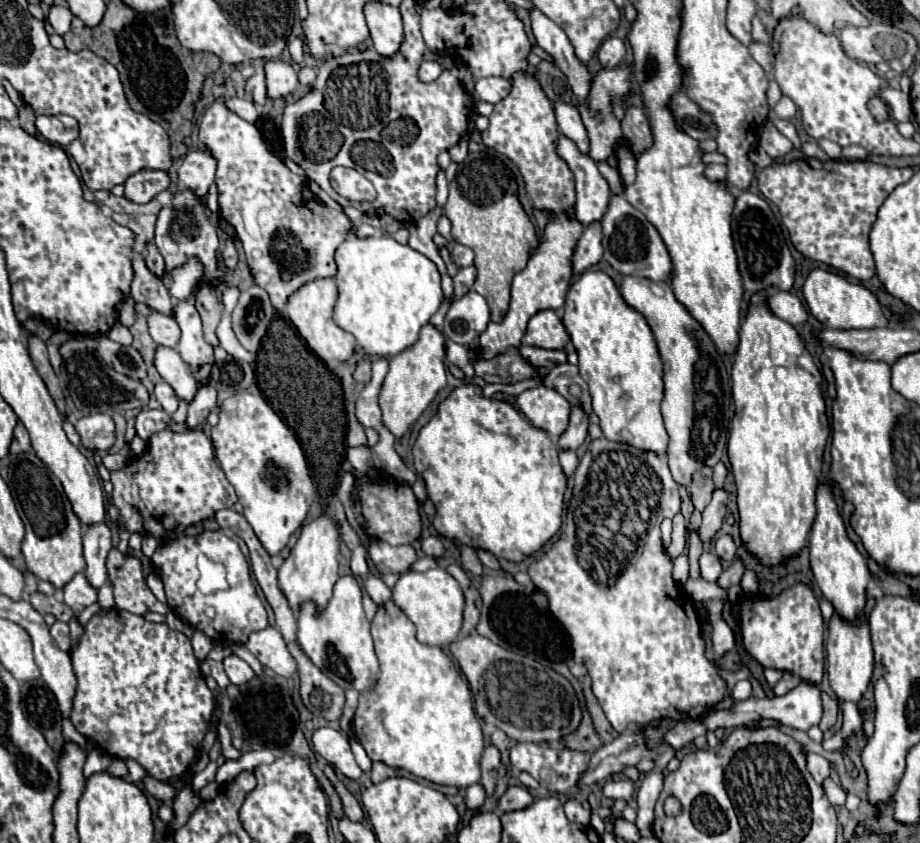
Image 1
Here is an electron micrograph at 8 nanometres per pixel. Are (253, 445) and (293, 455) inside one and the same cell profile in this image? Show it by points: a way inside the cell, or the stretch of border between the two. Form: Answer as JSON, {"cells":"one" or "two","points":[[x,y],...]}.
{"cells":"one","points":[[279,441]]}

